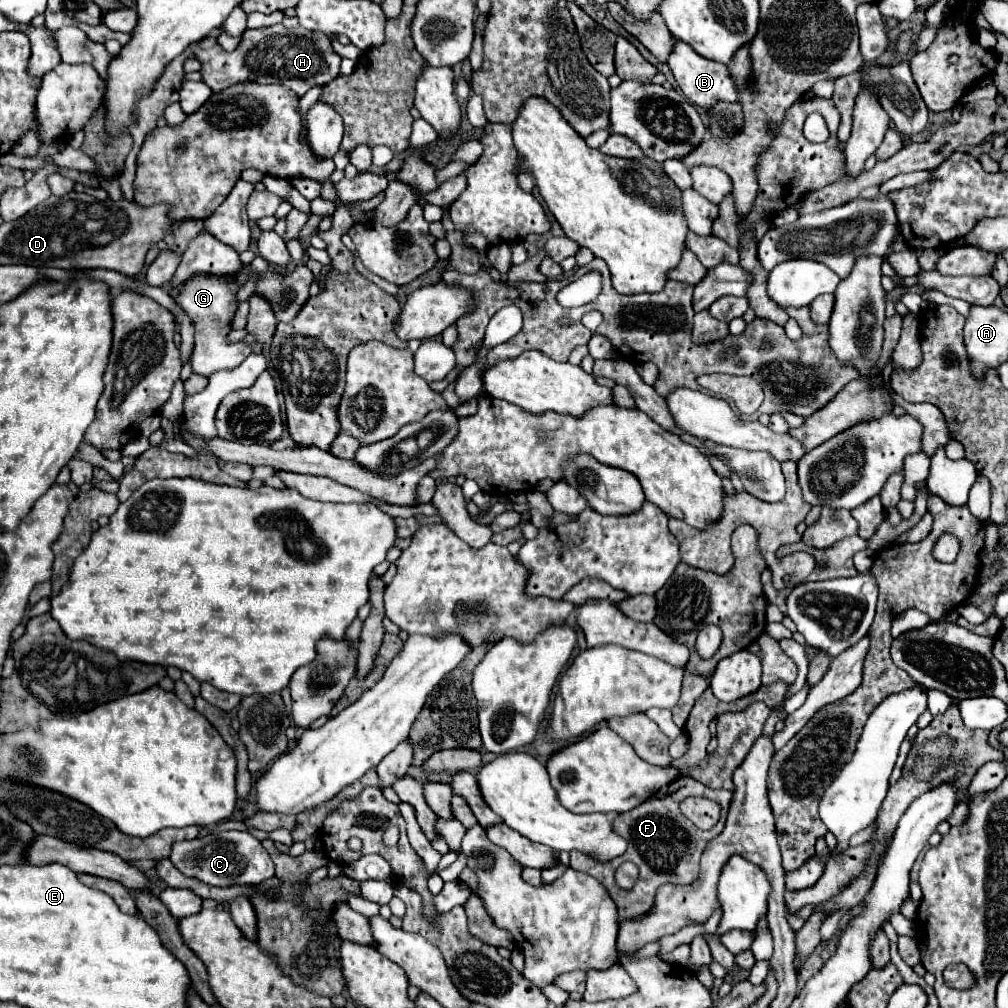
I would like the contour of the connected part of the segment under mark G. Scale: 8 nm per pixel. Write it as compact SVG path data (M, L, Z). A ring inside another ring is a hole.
M193 273L187 281L183 281L175 303L187 313L191 323L195 325L195 345L191 355L191 369L197 375L211 377L215 371L221 369L235 369L243 363L245 357L251 353L251 345L245 341L229 341L227 335L231 331L231 321L237 311L237 285L223 281L211 273Z

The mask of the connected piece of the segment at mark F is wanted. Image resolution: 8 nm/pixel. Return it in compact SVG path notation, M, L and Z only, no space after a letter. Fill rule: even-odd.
M679 777L677 781L669 783L667 791L655 793L643 805L635 807L629 813L621 813L621 815L615 817L615 821L613 821L615 833L619 833L629 843L627 851L621 857L617 857L615 861L609 861L607 865L595 865L595 861L587 861L587 857L579 857L579 853L570 853L570 867L575 867L575 871L583 871L583 873L595 877L597 881L601 881L607 887L607 891L611 893L613 901L617 903L619 919L629 921L629 919L643 917L645 913L649 913L653 909L655 893L657 893L657 889L661 885L665 885L665 883L691 885L691 883L695 883L699 879L701 853L703 853L707 841L723 831L725 817L727 817L731 801L733 801L733 793L731 791L709 789L703 783L697 783L697 781L693 781L689 777ZM689 795L703 795L703 797L715 799L721 805L721 819L719 819L719 823L713 829L709 829L709 831L697 829L679 811L679 803L685 797L689 797ZM623 861L631 861L631 863L635 863L639 867L639 881L637 881L637 885L631 891L623 891L615 883L615 869Z

